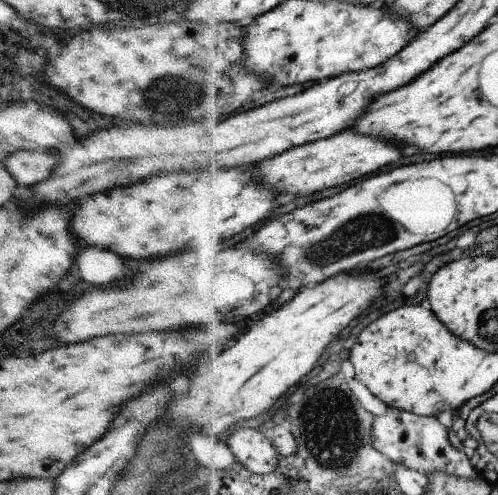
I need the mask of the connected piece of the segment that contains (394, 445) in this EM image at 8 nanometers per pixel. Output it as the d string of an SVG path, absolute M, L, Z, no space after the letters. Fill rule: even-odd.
M389 407L384 416L377 416L374 429L374 446L397 464L408 465L421 473L448 473L457 477L480 479L475 465L470 464L468 456L452 444L450 430L438 420L438 417L427 417L404 409Z

